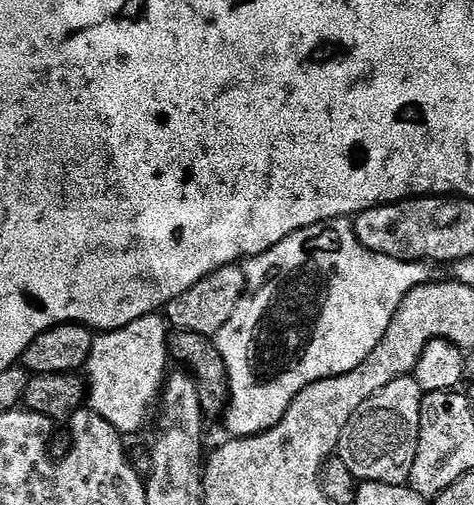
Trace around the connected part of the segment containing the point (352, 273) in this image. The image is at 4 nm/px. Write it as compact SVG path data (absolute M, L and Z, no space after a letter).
M349 218L329 219L323 223L308 225L308 229L300 229L296 233L284 237L284 241L280 241L280 245L272 245L272 249L245 260L244 266L246 292L240 305L236 305L236 310L232 312L232 317L224 324L224 329L220 329L220 333L216 336L220 357L224 357L224 365L228 369L228 381L230 382L230 405L226 409L224 424L226 423L227 429L230 430L229 434L234 437L259 435L272 429L278 424L280 417L284 417L284 413L288 413L288 405L292 405L294 398L305 387L316 381L324 381L328 377L336 377L356 369L356 365L361 364L358 361L358 323L366 323L366 351L372 353L372 349L376 349L376 345L384 337L384 329L388 329L392 317L396 317L396 309L400 309L400 301L404 301L404 297L408 297L408 293L412 293L412 289L416 289L422 283L431 282L432 279L429 269L426 268L429 266L425 262L406 263L403 259L393 259L387 255L372 253L368 249L364 249L364 245L360 245L360 241L356 237L353 222Z

